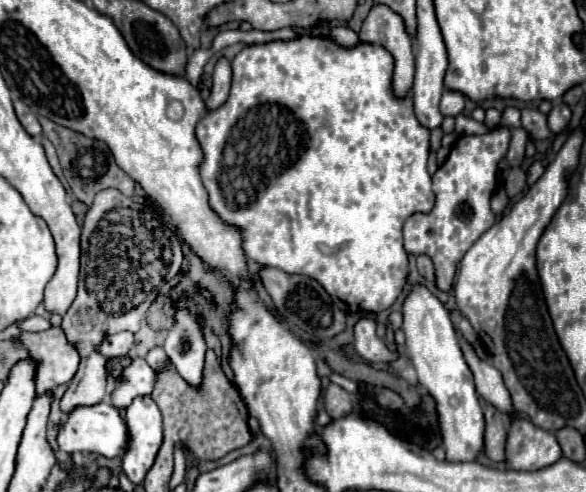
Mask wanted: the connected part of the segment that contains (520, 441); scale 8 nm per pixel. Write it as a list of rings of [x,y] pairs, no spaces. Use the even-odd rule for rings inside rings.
[[[512,419],[506,443],[506,459],[512,469],[538,471],[562,457],[554,433],[548,433],[528,419]]]

